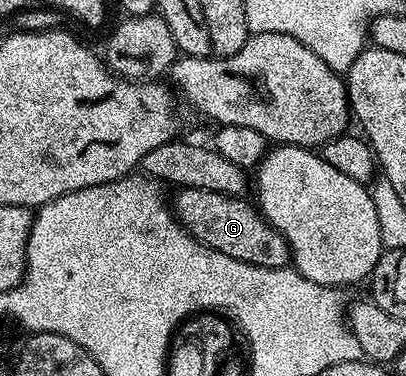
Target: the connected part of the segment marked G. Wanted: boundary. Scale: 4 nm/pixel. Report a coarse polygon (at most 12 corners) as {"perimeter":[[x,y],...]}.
{"perimeter":[[179,189],[175,220],[246,265],[286,269],[289,243],[252,202]]}

